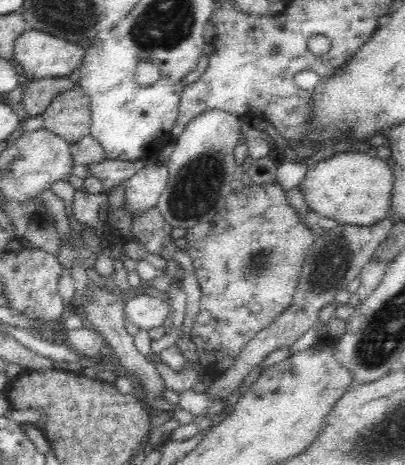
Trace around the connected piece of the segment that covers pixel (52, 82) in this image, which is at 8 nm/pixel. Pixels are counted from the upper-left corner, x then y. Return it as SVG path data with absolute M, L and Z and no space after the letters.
M69 76L47 77L36 81L27 80L22 86L24 86L24 92L21 103L26 109L27 116L31 117L43 114L56 96L76 89L78 82L72 82Z

